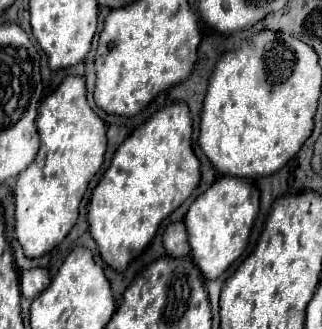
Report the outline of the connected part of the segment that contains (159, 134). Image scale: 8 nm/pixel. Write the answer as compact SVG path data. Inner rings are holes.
M179 102L155 112L117 148L111 166L93 190L87 216L101 258L113 270L125 272L153 240L159 224L199 186L201 164L193 152L191 134L191 112Z

